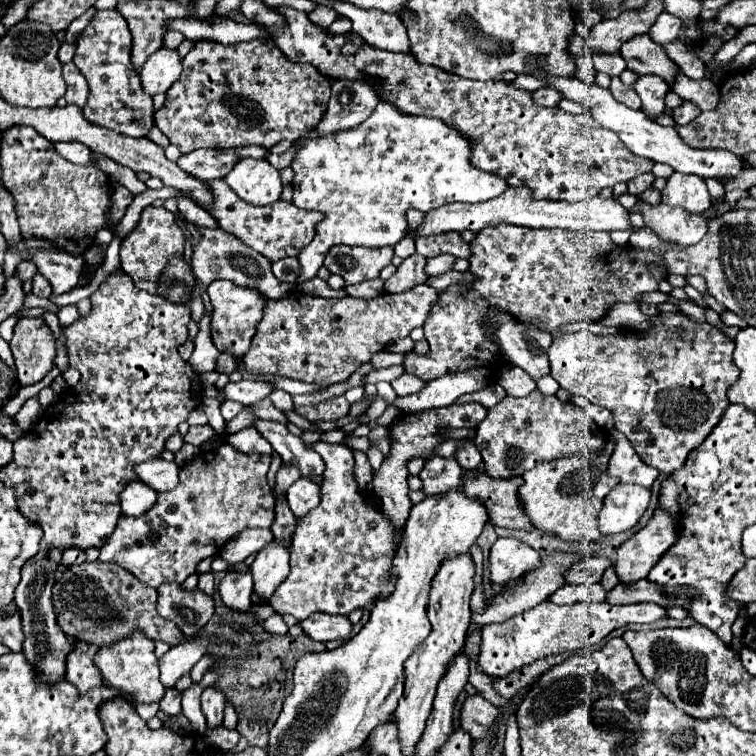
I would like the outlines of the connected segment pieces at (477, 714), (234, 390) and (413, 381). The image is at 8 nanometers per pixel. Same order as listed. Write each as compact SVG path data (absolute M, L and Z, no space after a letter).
M472 695L460 711L460 725L472 735L472 739L484 739L496 725L498 715L500 711L482 695Z
M242 379L238 383L228 383L222 389L222 397L230 401L238 401L242 405L250 405L254 401L266 399L276 387L262 379Z
M400 375L398 379L392 381L392 389L396 395L410 395L410 393L416 393L420 387L424 387L426 383L418 381L418 377L406 377L406 375Z

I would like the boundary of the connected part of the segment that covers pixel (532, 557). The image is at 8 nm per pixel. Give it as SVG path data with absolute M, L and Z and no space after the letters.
M514 537L498 539L490 549L490 581L496 587L530 573L540 565L540 555Z

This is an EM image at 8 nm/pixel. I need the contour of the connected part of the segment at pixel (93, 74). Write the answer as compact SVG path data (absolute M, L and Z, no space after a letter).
M116 9L96 11L92 21L78 37L74 65L86 77L90 87L90 95L84 105L84 115L88 121L130 137L146 137L154 127L154 103L152 97L142 89L140 75L130 61L130 51L132 35L126 19Z

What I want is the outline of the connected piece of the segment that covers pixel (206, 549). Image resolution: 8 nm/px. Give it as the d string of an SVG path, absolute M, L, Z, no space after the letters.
M230 443L218 449L204 451L202 457L192 459L180 469L180 483L172 491L158 493L154 509L148 509L140 517L120 517L114 533L104 539L100 547L100 561L116 563L122 569L136 575L142 583L158 587L162 583L184 583L184 579L196 573L202 559L216 555L232 537L246 527L270 527L274 521L274 495L266 483L270 469L270 455L244 455Z

